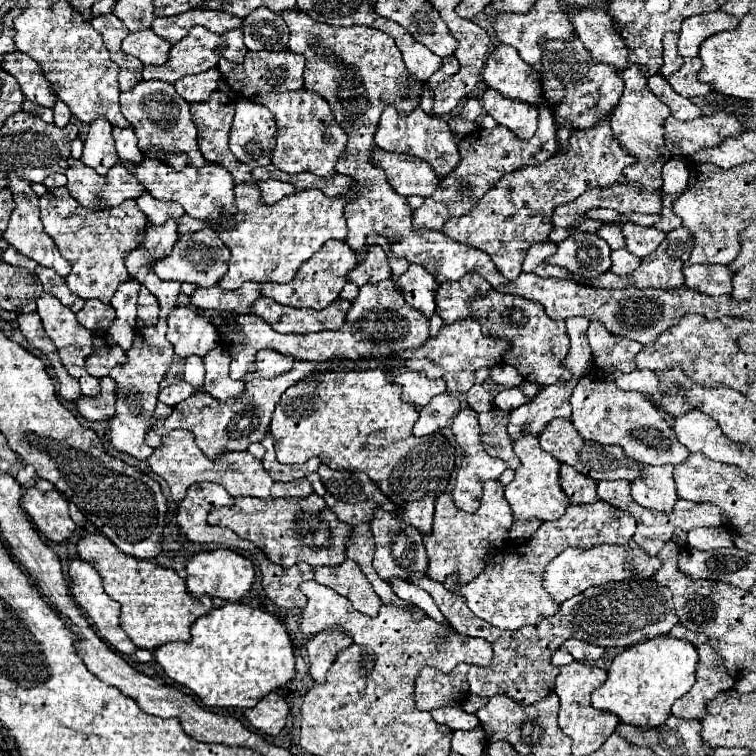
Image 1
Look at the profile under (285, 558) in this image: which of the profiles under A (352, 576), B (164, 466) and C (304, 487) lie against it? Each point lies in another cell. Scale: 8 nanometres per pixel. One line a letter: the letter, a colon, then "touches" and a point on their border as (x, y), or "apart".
A: touches (330, 566)
B: touches (255, 496)
C: touches (293, 497)

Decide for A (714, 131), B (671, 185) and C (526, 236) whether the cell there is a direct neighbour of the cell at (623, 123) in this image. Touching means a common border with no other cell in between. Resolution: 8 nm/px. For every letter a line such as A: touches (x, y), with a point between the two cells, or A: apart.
A: touches (663, 137)
B: touches (661, 173)
C: touches (621, 146)

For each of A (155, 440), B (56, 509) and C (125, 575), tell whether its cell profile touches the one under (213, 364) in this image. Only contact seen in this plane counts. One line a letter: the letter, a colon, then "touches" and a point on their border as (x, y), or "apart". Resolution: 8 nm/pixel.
A: touches (228, 398)
B: apart
C: apart

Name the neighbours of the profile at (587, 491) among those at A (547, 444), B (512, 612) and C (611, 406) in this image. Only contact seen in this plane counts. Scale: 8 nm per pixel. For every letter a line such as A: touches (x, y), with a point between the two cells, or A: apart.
A: touches (579, 471)
B: touches (584, 503)
C: apart

